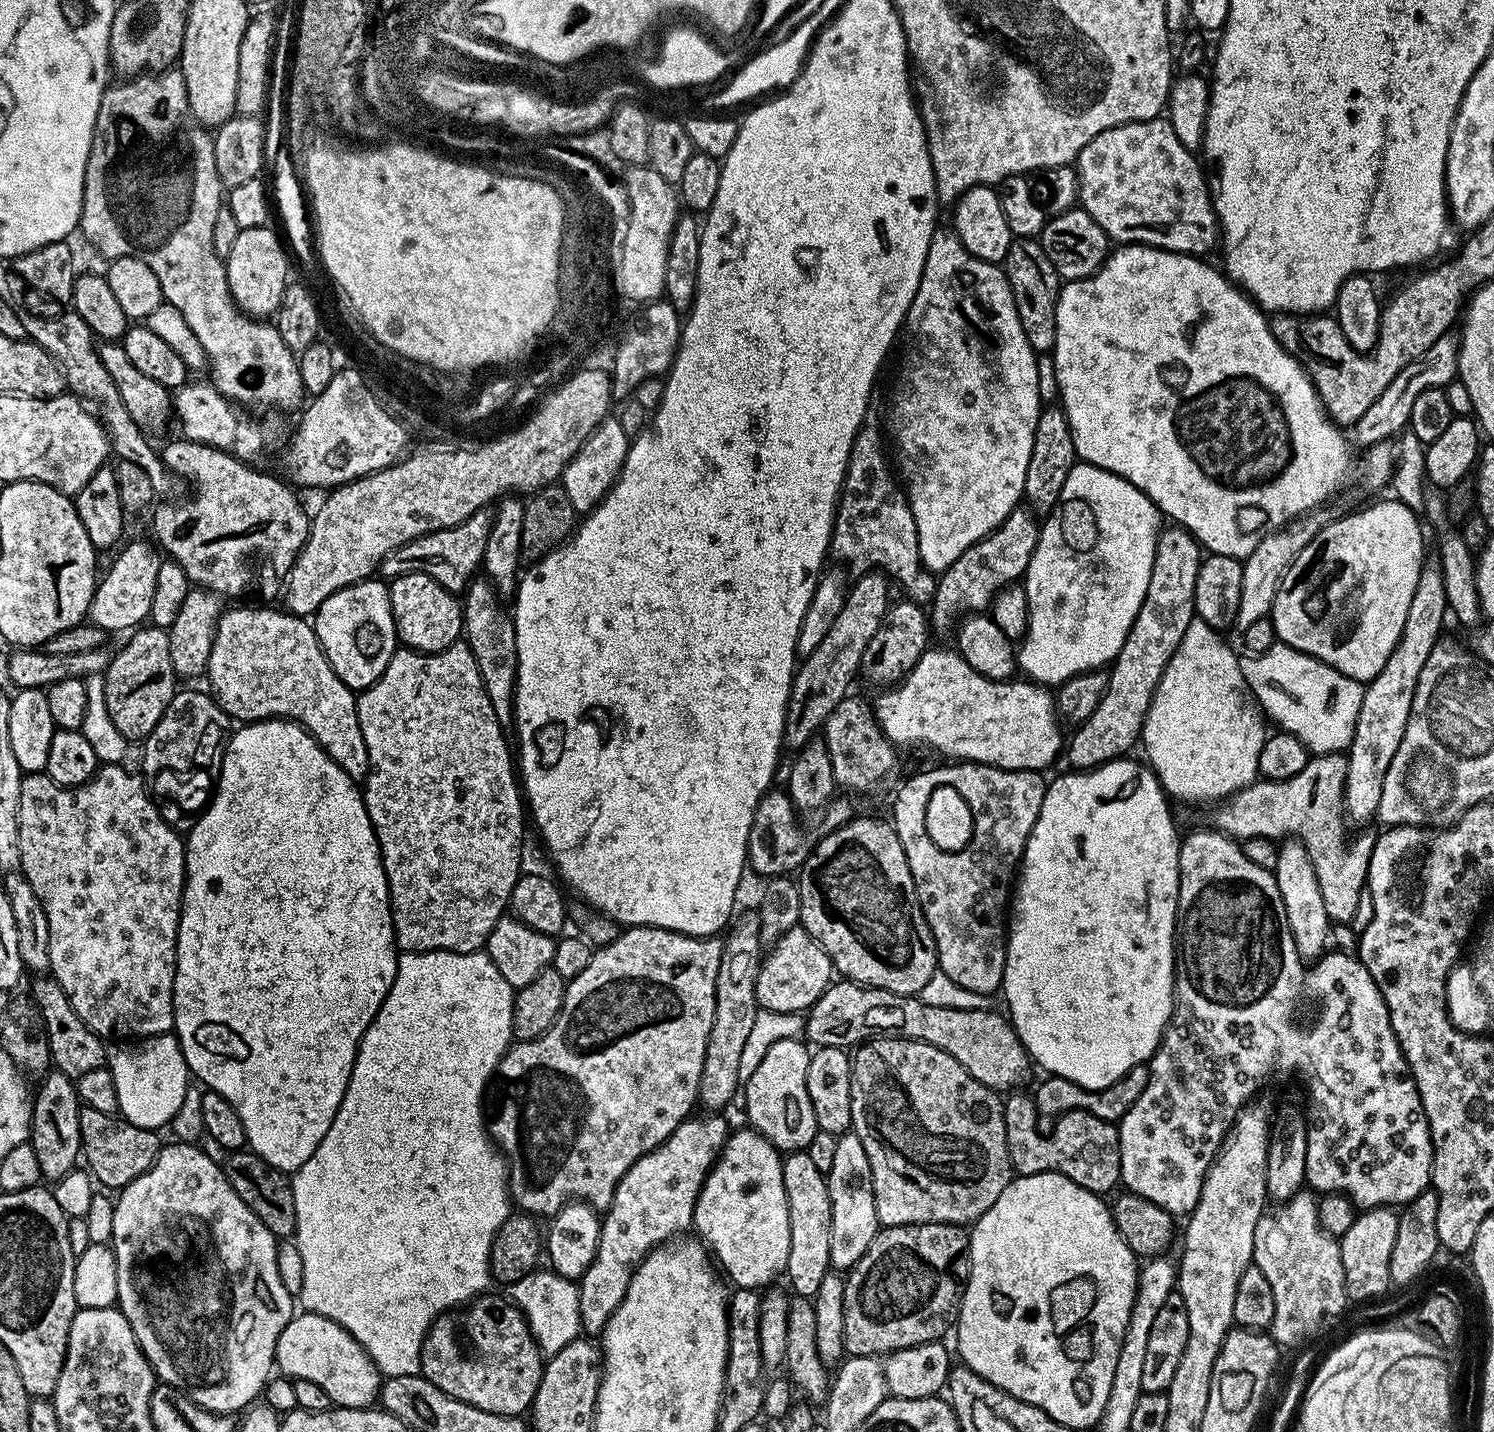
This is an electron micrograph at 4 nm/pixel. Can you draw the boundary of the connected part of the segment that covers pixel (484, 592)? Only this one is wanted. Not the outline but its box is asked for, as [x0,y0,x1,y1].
[462,578,518,726]

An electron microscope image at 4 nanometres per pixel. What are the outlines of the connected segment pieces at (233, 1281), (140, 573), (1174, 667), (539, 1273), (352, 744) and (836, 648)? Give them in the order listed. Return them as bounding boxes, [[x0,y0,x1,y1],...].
[[110,1143,294,1414],[88,540,162,634],[1142,618,1266,802],[510,1270,582,1354],[206,606,368,781],[784,570,890,749]]

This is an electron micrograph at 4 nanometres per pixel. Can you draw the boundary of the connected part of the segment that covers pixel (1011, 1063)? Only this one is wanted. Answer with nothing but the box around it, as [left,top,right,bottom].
[804,978,1030,1090]

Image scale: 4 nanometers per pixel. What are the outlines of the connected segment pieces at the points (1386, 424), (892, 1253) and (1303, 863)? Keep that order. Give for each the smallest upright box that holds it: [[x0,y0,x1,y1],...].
[[1354,334,1460,446],[844,1224,970,1356],[1274,838,1330,958]]

